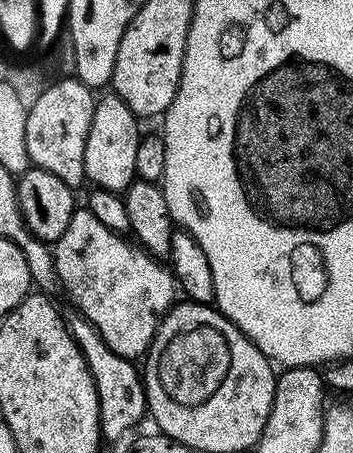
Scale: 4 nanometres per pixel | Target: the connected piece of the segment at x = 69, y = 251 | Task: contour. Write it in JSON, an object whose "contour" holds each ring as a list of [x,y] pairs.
{"contour":[[[87,208],[74,209],[71,224],[67,224],[67,232],[59,236],[52,251],[60,289],[63,294],[65,290],[66,296],[73,301],[72,309],[97,329],[107,348],[111,348],[111,352],[115,352],[121,358],[130,360],[137,360],[148,354],[157,325],[165,317],[169,307],[179,298],[179,287],[172,269],[164,261],[142,250],[126,235],[111,232],[111,228],[107,228],[107,224],[103,224]]]}

